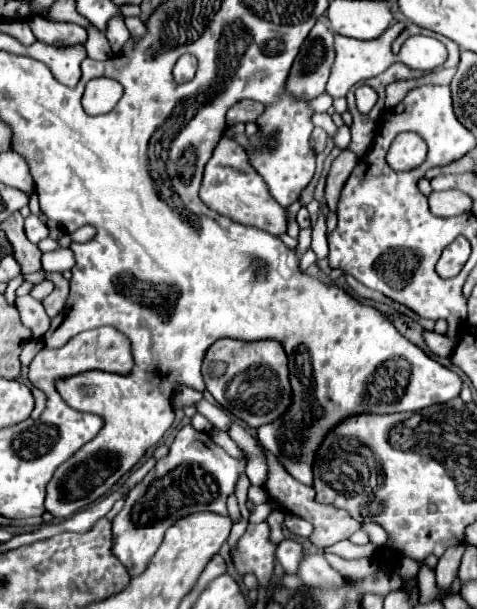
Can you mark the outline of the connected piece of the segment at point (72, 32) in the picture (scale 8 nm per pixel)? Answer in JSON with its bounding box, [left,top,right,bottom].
[29,16,87,46]

